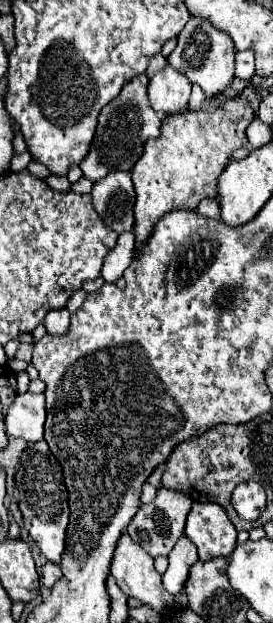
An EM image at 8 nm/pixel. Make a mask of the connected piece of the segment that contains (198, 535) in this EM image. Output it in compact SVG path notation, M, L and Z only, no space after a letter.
M195 502L189 516L185 534L197 546L201 561L215 556L229 556L237 544L237 530L225 510L213 502Z

